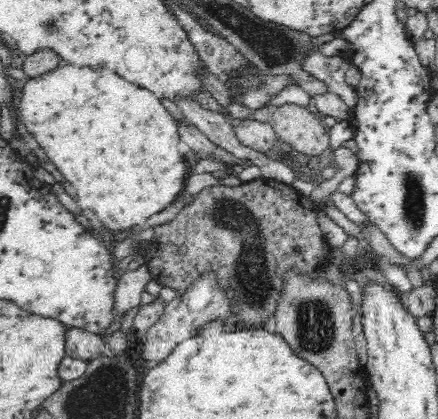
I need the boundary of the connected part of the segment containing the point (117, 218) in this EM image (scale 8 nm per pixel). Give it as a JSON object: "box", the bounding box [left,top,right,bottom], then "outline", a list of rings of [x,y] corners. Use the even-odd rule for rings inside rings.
{"box":[20,63,186,232],"outline":[[[62,63],[54,70],[40,74],[34,79],[26,81],[22,91],[22,98],[20,99],[20,112],[22,121],[26,124],[26,128],[30,130],[31,135],[40,143],[40,147],[46,151],[48,159],[58,167],[58,171],[72,183],[74,191],[78,199],[79,207],[90,209],[98,217],[109,230],[114,232],[126,230],[140,225],[150,218],[150,215],[160,213],[162,209],[167,209],[176,199],[178,199],[183,190],[184,181],[186,179],[186,164],[184,157],[178,151],[179,132],[177,130],[177,121],[174,116],[164,109],[162,103],[156,99],[156,95],[144,87],[138,87],[126,79],[122,79],[118,73],[114,73],[112,69],[106,67],[84,67],[76,64]]]}

